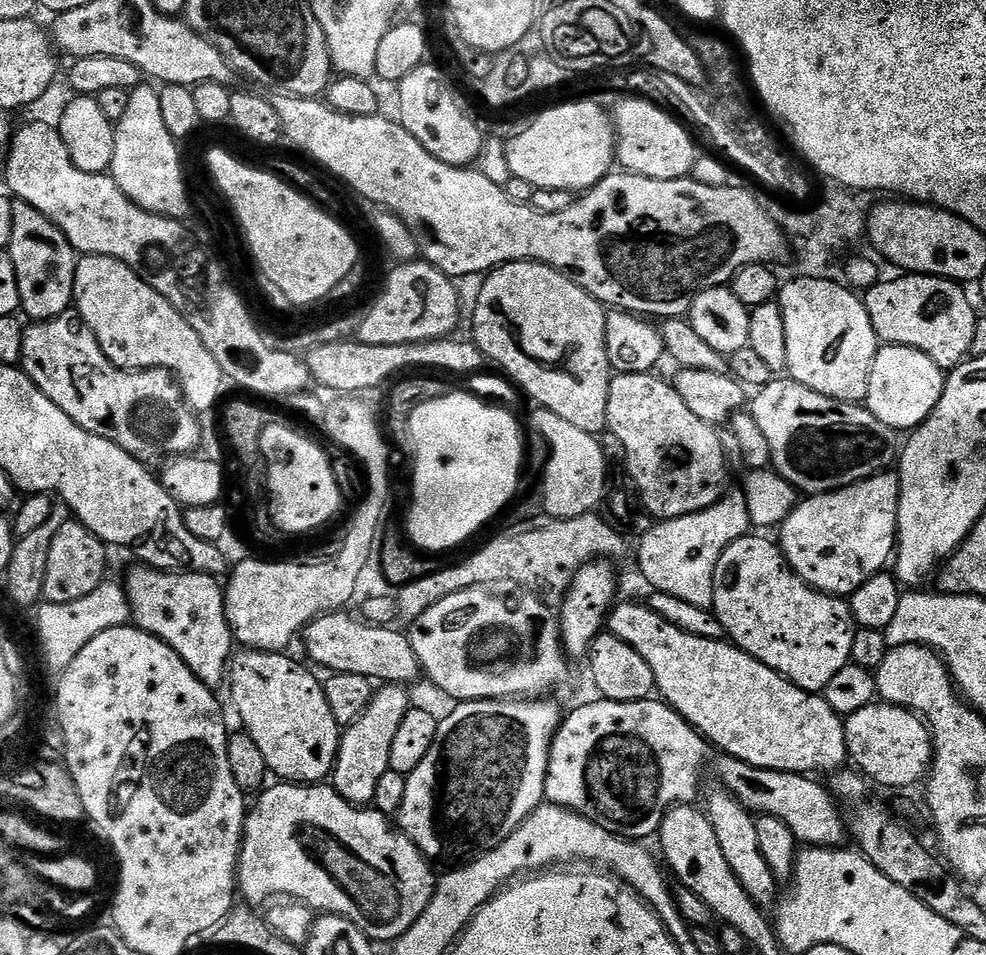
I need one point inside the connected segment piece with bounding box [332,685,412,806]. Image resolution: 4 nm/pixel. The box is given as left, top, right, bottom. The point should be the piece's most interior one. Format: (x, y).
(364, 752)

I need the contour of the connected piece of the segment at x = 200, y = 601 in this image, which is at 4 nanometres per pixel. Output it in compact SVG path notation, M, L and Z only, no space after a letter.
M132 568L128 572L128 581L123 581L122 587L125 595L128 596L128 605L132 611L131 623L135 627L142 629L144 632L149 632L158 637L162 642L166 642L166 646L170 646L178 654L178 658L182 658L182 662L186 662L186 666L190 666L197 678L204 683L208 688L216 690L219 689L219 684L225 683L226 677L230 671L230 661L233 659L234 651L234 637L232 635L232 627L228 625L228 619L224 613L224 588L221 581L215 576L204 576L200 572L193 572L191 570L172 570L176 572L155 572L152 568Z

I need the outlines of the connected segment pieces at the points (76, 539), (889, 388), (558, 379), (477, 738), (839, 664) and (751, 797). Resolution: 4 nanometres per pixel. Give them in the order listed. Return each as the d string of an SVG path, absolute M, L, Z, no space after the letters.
M68 518L64 525L56 528L54 542L50 542L43 599L49 604L78 602L78 598L86 598L86 594L98 590L98 586L106 580L104 571L108 568L108 552L109 545L98 539L85 524L75 518Z
M884 344L877 351L870 370L866 407L872 411L874 418L878 418L878 422L888 428L917 428L934 410L934 406L938 406L945 379L945 369L939 368L926 354L906 346Z
M519 260L517 264L504 264L500 268L494 268L491 272L483 277L484 285L480 288L480 293L476 296L476 305L472 308L472 336L471 339L482 350L482 354L489 361L492 360L497 364L499 371L503 373L507 379L511 380L513 385L525 397L528 396L539 407L550 410L554 414L558 414L558 418L566 418L566 422L570 422L570 426L578 426L578 430L586 430L593 434L603 433L608 427L608 415L606 414L606 406L610 398L610 382L613 378L613 370L608 361L606 354L606 308L600 301L596 300L586 290L582 290L574 283L574 281L565 276L564 273L551 268L545 264L537 264L531 260Z
M552 698L465 700L457 703L455 707L456 709L448 717L443 717L440 720L438 734L434 738L434 746L430 746L430 754L426 754L426 758L422 758L418 770L414 770L408 775L406 798L402 798L402 806L398 813L400 831L420 847L420 851L428 857L429 861L437 862L436 860L441 860L442 863L448 864L444 866L463 866L472 863L473 860L482 858L482 854L486 854L502 842L506 842L506 838L510 838L510 834L514 834L514 830L518 830L518 826L522 826L522 822L530 813L545 803L544 783L548 773L548 755L552 749L552 739L555 738L556 731L560 729L562 719L562 711L560 712L559 706L552 701Z
M749 534L736 540L730 545L723 554L718 558L718 566L714 570L714 602L711 611L716 613L718 622L722 622L725 637L737 648L741 648L743 652L749 652L754 658L758 658L766 666L770 666L779 676L785 676L791 684L798 685L802 690L807 692L823 693L825 686L830 682L830 678L834 678L834 674L838 674L838 670L850 663L852 659L852 647L854 646L854 638L858 631L858 625L852 618L851 607L839 596L829 596L826 592L818 592L815 588L811 588L803 578L797 576L793 572L792 567L788 565L787 558L784 557L781 545L779 543L767 540L767 535Z
M727 754L721 755L719 758L721 760L716 764L716 772L720 775L721 782L724 783L721 785L723 785L726 791L728 791L738 803L744 805L749 812L773 816L782 822L786 822L786 826L790 826L790 830L795 834L797 841L804 846L839 848L845 843L846 820L842 815L841 805L823 783L820 785L819 782L816 781L819 779L799 772L775 772L774 770L766 770L765 768L755 768Z

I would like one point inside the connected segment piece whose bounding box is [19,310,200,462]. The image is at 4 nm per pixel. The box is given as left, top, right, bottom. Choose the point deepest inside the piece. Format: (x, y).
(144, 411)

